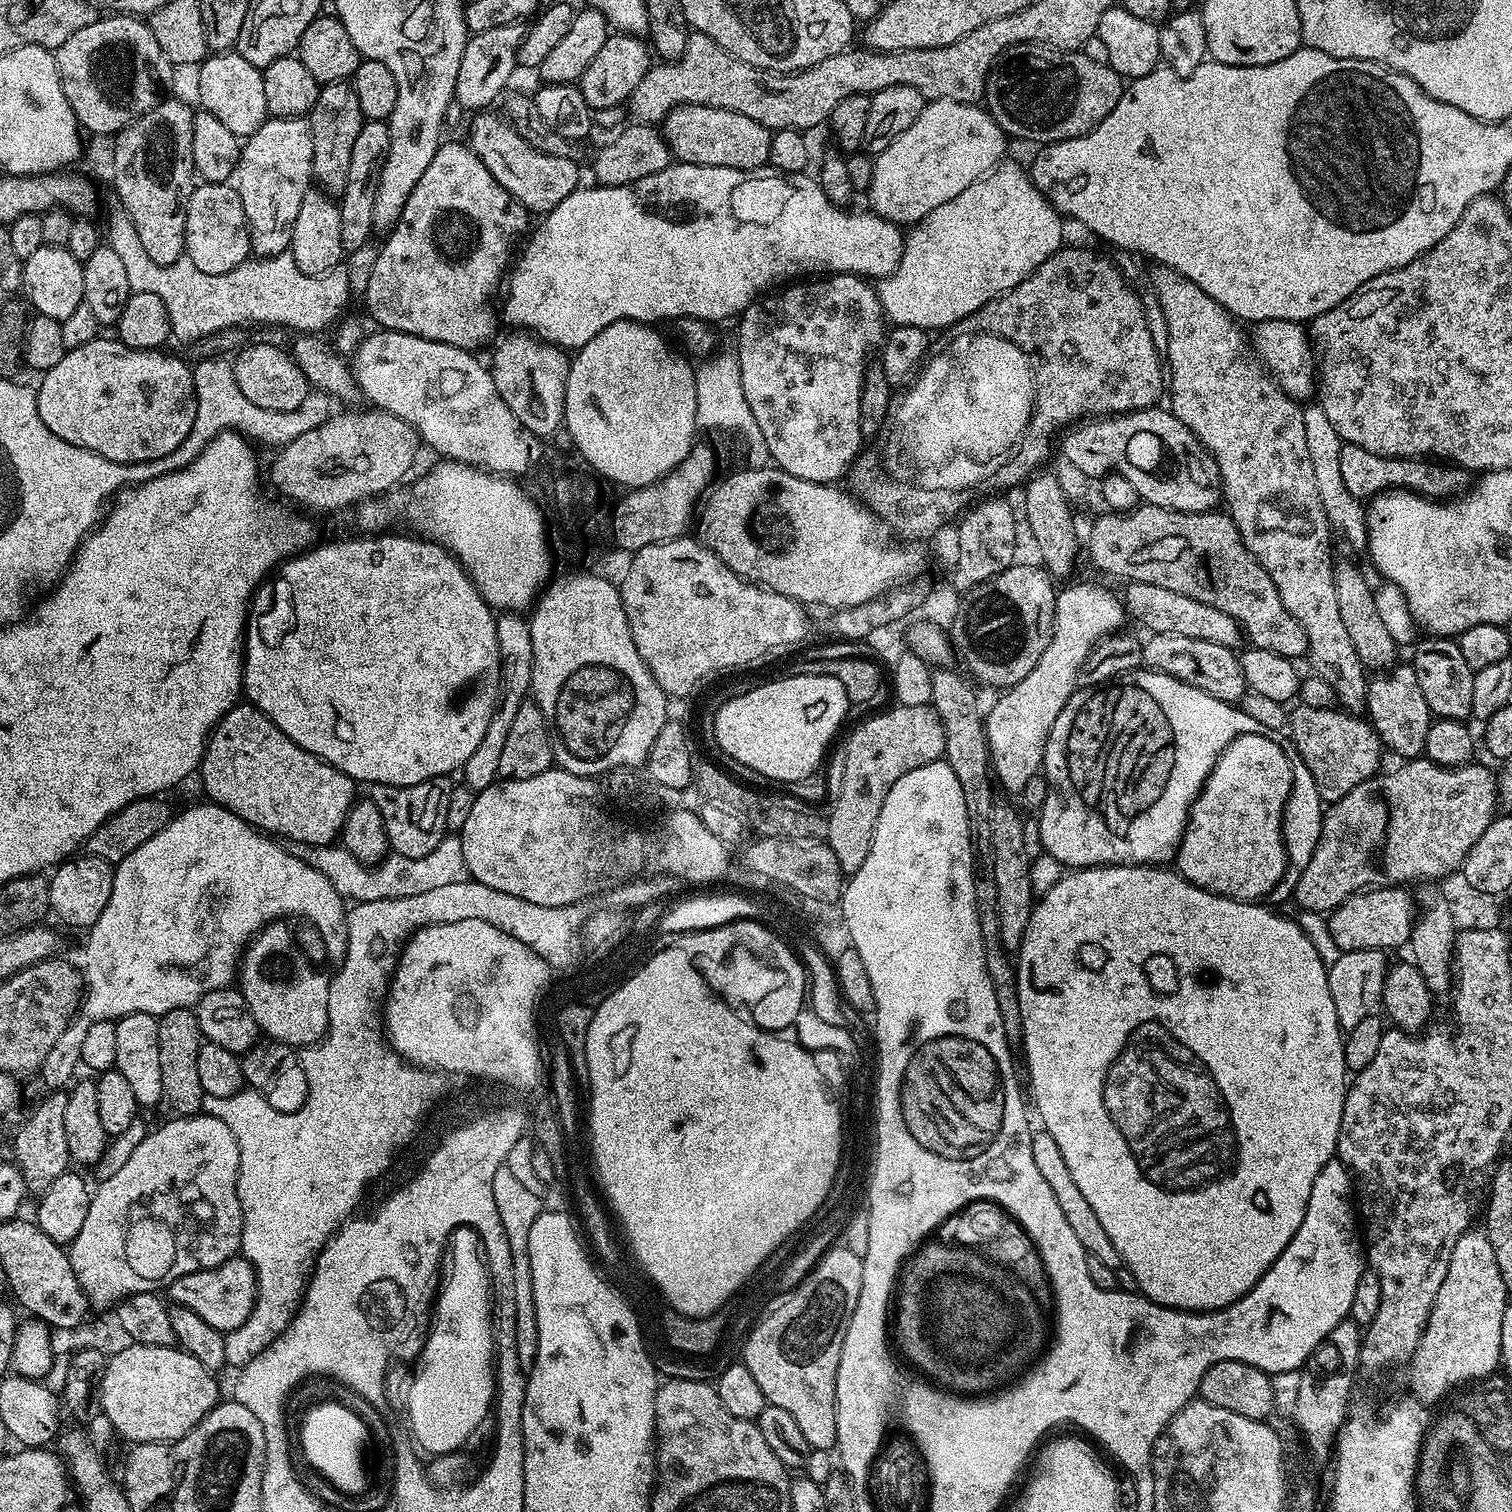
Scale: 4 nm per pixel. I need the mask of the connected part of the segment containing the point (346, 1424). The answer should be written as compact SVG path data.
M317 1402L303 1415L299 1447L310 1466L314 1466L316 1472L321 1472L324 1479L329 1480L340 1492L366 1492L370 1483L370 1472L368 1476L368 1468L364 1465L364 1443L367 1445L370 1437L362 1418L346 1410L346 1406L331 1402Z

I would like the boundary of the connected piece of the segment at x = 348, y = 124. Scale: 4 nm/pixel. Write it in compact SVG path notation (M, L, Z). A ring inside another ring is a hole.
M343 80L323 85L306 119L314 146L312 179L323 191L339 194L346 186L346 178L350 170L350 154L354 151L358 130L362 130L365 121L358 104L358 94L352 89L351 83Z

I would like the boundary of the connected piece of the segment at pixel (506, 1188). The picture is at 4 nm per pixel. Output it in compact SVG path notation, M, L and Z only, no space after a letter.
M503 1166L498 1168L493 1178L494 1201L498 1215L502 1220L507 1241L512 1240L512 1252L516 1252L516 1280L520 1280L520 1300L516 1300L516 1329L514 1344L518 1350L518 1362L522 1370L530 1373L534 1370L534 1358L538 1358L538 1314L534 1306L534 1278L530 1278L530 1226L534 1226L534 1218L545 1211L541 1194L534 1194L516 1175Z

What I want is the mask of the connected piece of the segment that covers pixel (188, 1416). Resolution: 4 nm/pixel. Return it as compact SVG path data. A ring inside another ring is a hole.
M129 1343L129 1348L124 1348L121 1352L111 1353L108 1356L108 1365L106 1366L106 1374L102 1374L102 1386L100 1387L100 1412L102 1416L112 1423L112 1428L124 1440L129 1440L129 1445L137 1444L158 1444L169 1440L177 1440L188 1433L191 1428L198 1426L198 1422L202 1422L202 1418L206 1413L221 1403L220 1384L215 1380L213 1369L202 1366L202 1362L198 1362L198 1358L194 1358L189 1352L185 1352L179 1346L163 1348L162 1346L150 1346L136 1343Z

